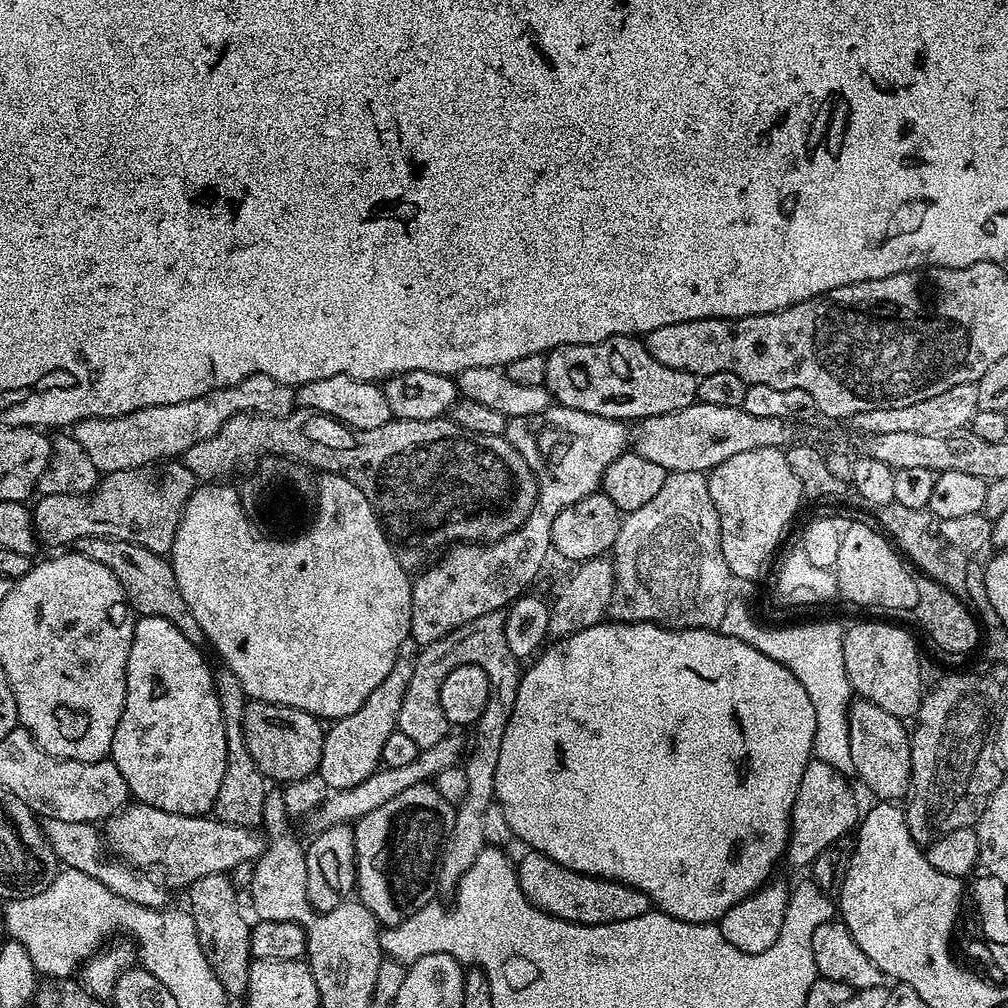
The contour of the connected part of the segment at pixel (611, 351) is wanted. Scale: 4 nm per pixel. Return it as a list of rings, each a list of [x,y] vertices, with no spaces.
[[[612,336],[601,344],[567,344],[552,349],[544,356],[544,361],[546,378],[543,385],[557,405],[598,414],[611,420],[639,422],[647,416],[661,416],[674,410],[682,410],[698,400],[697,377],[689,372],[674,370],[670,366],[662,366],[662,362],[653,358],[639,339],[630,336]]]

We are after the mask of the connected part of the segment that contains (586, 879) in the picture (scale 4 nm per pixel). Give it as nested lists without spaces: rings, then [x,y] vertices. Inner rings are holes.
[[[528,850],[525,853],[516,864],[518,882],[528,901],[542,912],[571,924],[609,924],[644,916],[650,910],[650,901],[642,890],[620,880],[604,880],[600,876],[575,872],[551,860],[545,852]]]

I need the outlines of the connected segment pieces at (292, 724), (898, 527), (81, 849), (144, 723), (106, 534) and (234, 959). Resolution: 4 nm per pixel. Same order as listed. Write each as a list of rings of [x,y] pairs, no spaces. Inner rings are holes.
[[[253,700],[244,705],[244,737],[246,750],[269,781],[280,780],[281,785],[292,780],[317,775],[322,758],[325,725],[315,716],[290,706],[267,704]]]
[[[895,502],[879,505],[878,512],[880,512],[881,524],[879,527],[884,535],[913,565],[916,563],[920,567],[919,571],[923,575],[929,576],[931,580],[938,582],[954,595],[961,598],[967,597],[970,556],[959,552],[942,536],[931,512],[923,508],[910,510],[910,506],[902,506]]]
[[[45,819],[42,827],[48,841],[52,843],[52,849],[56,852],[57,861],[64,868],[82,870],[82,874],[88,874],[96,878],[112,890],[114,894],[129,899],[130,902],[140,906],[163,909],[169,903],[169,889],[159,879],[151,880],[149,873],[137,870],[126,860],[121,860],[119,855],[113,854],[102,835],[101,829],[96,824],[83,824],[82,822],[58,822]]]
[[[140,616],[134,626],[134,638],[130,646],[130,658],[126,662],[126,694],[124,709],[118,718],[118,730],[114,730],[114,742],[110,758],[118,766],[122,778],[126,778],[126,786],[133,801],[154,806],[158,810],[166,810],[170,814],[186,814],[187,816],[207,816],[215,809],[218,790],[222,787],[222,774],[226,774],[226,729],[220,713],[220,699],[216,693],[216,681],[213,669],[204,665],[201,649],[188,641],[164,616]]]
[[[157,462],[149,464],[142,468],[131,468],[130,470],[118,470],[117,472],[107,473],[101,479],[100,483],[88,493],[87,496],[82,494],[50,494],[49,496],[40,496],[37,499],[36,508],[31,509],[32,527],[36,530],[36,539],[41,545],[44,544],[48,548],[56,548],[52,550],[60,550],[63,544],[68,546],[75,545],[78,538],[90,538],[91,536],[101,536],[102,538],[110,538],[111,540],[121,540],[122,542],[134,542],[138,546],[142,546],[151,552],[159,552],[161,554],[168,554],[172,551],[172,543],[174,542],[174,534],[180,525],[180,519],[184,513],[186,502],[190,498],[190,494],[198,487],[198,481],[194,474],[190,474],[190,470],[182,462]]]
[[[222,872],[206,874],[206,878],[198,878],[198,882],[187,889],[186,895],[189,904],[187,907],[193,916],[197,936],[213,974],[229,997],[243,997],[248,990],[250,966],[253,962],[250,950],[252,929],[249,921],[244,921],[244,916],[240,913],[240,900],[236,897],[238,889],[233,884],[231,875]]]

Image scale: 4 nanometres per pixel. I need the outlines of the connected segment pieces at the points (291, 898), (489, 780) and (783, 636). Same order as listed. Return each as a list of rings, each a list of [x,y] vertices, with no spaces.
[[[269,790],[268,793],[264,796],[264,805],[262,806],[262,832],[263,835],[266,837],[266,843],[264,845],[264,853],[255,860],[255,870],[253,874],[253,882],[250,887],[250,894],[252,894],[252,908],[257,913],[255,914],[259,919],[262,920],[277,920],[278,922],[286,922],[289,920],[290,922],[294,922],[295,924],[298,923],[300,920],[308,920],[308,909],[310,909],[311,905],[308,904],[307,900],[307,874],[306,874],[306,856],[305,856],[305,849],[302,847],[302,844],[299,844],[298,841],[292,837],[292,832],[288,829],[289,821],[286,819],[286,813],[284,810],[284,806],[282,803],[282,796],[279,791],[276,790]]]
[[[491,612],[474,622],[470,622],[465,628],[459,628],[458,631],[444,636],[438,642],[430,642],[423,645],[416,653],[414,662],[414,674],[411,675],[410,684],[406,689],[405,697],[402,698],[401,712],[396,717],[398,731],[407,734],[414,741],[414,746],[420,749],[434,746],[434,742],[442,742],[444,736],[449,735],[450,725],[446,714],[442,714],[442,702],[440,701],[440,691],[442,682],[446,682],[446,674],[450,670],[458,670],[458,666],[463,664],[472,664],[482,667],[485,670],[487,678],[490,680],[490,696],[487,698],[486,710],[473,725],[474,742],[470,744],[467,756],[463,763],[464,773],[466,774],[467,790],[463,796],[461,804],[455,807],[454,826],[451,827],[450,834],[444,841],[444,847],[441,848],[440,867],[437,871],[437,885],[441,891],[453,891],[460,878],[470,866],[474,864],[478,854],[486,847],[487,842],[484,834],[485,816],[489,806],[495,799],[496,783],[494,774],[497,772],[498,754],[501,753],[502,736],[505,734],[506,722],[509,721],[510,714],[513,712],[514,699],[517,698],[517,690],[520,685],[522,675],[521,665],[518,663],[518,657],[512,653],[510,646],[506,646],[506,634],[504,633],[504,612]]]
[[[736,598],[729,599],[726,606],[726,615],[722,618],[719,632],[726,634],[730,638],[738,638],[754,650],[762,650],[774,662],[786,666],[806,686],[806,694],[810,694],[810,702],[814,702],[814,714],[816,715],[816,729],[814,730],[814,742],[812,743],[812,754],[815,759],[826,762],[834,766],[839,772],[845,774],[854,773],[854,758],[850,758],[850,738],[848,737],[848,710],[854,700],[852,683],[846,674],[846,662],[844,661],[844,633],[843,627],[839,628],[832,620],[820,620],[817,624],[792,624],[789,628],[780,628],[784,626],[770,626],[774,628],[763,628],[756,624],[752,617],[752,612]]]

